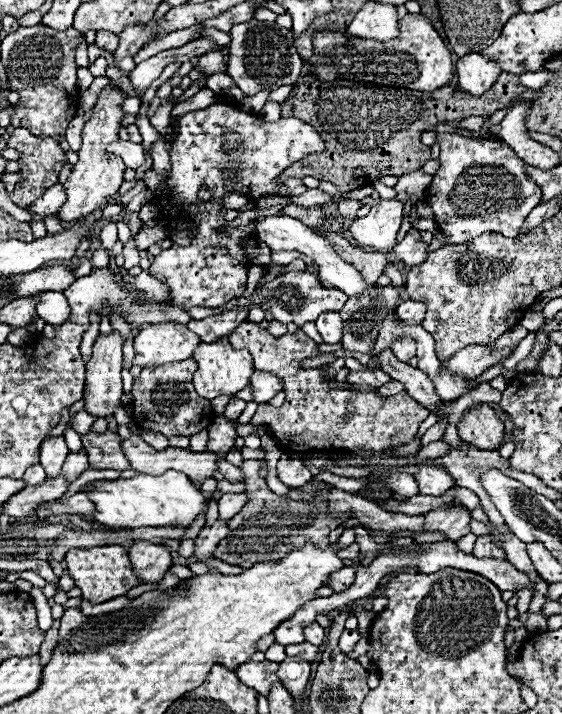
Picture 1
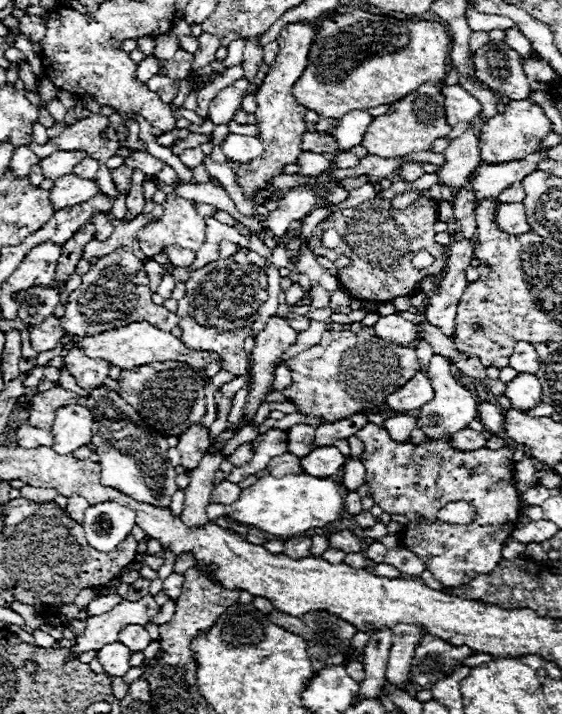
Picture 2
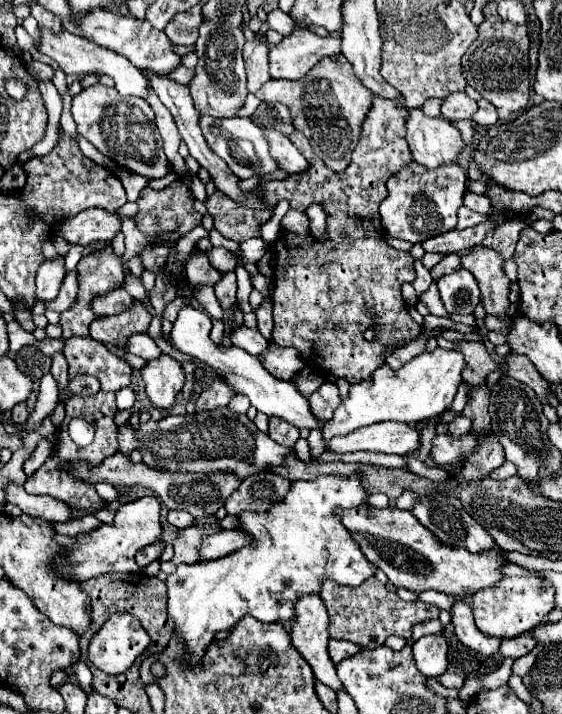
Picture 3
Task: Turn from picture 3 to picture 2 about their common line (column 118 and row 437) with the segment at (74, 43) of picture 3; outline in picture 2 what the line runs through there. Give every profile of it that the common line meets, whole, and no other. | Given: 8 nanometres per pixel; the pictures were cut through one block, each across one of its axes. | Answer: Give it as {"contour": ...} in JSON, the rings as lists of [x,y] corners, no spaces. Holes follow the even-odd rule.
{"contour":[[[70,404],[56,412],[52,434],[56,452],[74,452],[80,446],[92,444],[92,424],[94,416],[88,406]]]}

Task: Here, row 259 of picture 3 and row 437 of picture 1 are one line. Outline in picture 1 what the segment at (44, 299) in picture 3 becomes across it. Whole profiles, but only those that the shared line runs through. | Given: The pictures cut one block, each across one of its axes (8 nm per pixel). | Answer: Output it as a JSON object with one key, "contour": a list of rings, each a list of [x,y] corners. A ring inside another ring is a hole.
{"contour":[[[64,436],[58,438],[46,438],[40,446],[40,466],[46,470],[48,478],[60,476],[64,458],[68,456],[68,448],[64,442]]]}

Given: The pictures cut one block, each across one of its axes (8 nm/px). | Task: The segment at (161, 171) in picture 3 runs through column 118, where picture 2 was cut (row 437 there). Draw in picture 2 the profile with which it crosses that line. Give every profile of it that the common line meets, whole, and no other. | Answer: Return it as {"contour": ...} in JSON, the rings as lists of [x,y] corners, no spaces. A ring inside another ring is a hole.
{"contour":[[[94,388],[88,394],[86,406],[92,408],[92,414],[96,416],[96,428],[92,444],[96,446],[96,454],[100,456],[100,484],[116,488],[124,492],[126,496],[148,502],[158,508],[170,506],[170,500],[176,486],[176,468],[168,460],[168,442],[162,434],[148,428],[144,420],[138,416],[138,412],[116,392],[106,388]]]}

